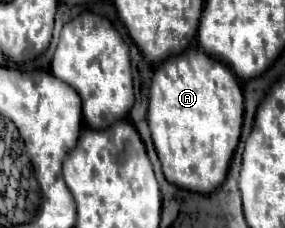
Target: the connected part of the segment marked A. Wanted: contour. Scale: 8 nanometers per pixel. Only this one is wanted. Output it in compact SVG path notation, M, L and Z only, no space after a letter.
M188 48L182 54L174 54L174 58L166 58L166 62L154 70L148 102L148 124L166 180L178 188L200 194L216 190L226 178L230 158L240 140L242 112L242 90L230 66L222 66L216 58L206 58L198 48Z

